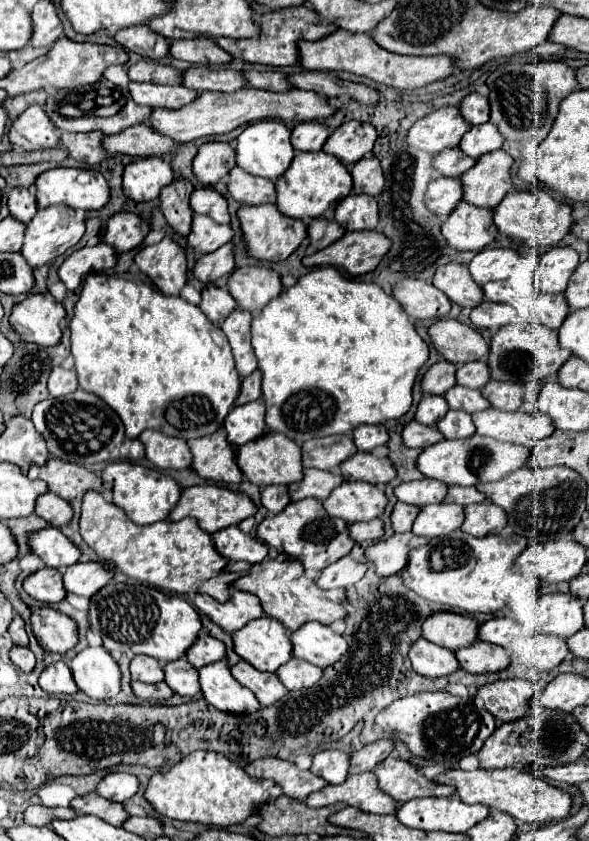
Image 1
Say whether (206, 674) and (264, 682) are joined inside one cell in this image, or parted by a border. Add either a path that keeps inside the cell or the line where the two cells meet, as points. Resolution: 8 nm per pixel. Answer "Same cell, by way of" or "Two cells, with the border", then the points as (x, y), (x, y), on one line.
Two cells, with the border (230, 667), (230, 674), (243, 687), (247, 687), (247, 689), (253, 692), (260, 706)

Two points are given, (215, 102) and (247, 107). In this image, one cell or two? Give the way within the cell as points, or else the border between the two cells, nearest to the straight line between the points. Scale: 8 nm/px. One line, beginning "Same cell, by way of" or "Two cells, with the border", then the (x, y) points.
Same cell, by way of (229, 110)

